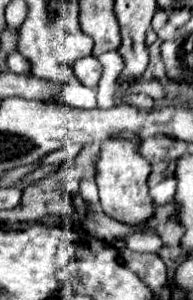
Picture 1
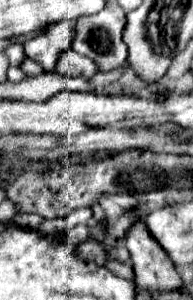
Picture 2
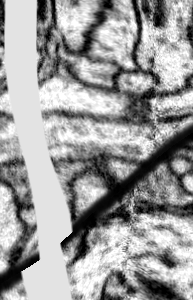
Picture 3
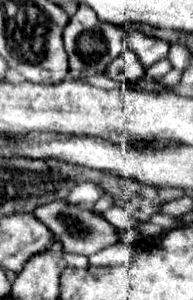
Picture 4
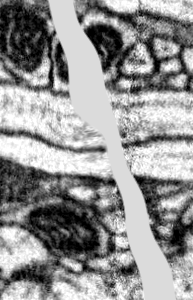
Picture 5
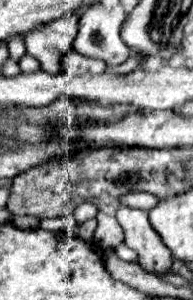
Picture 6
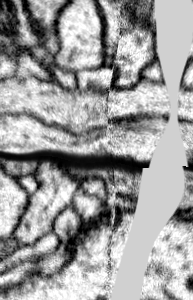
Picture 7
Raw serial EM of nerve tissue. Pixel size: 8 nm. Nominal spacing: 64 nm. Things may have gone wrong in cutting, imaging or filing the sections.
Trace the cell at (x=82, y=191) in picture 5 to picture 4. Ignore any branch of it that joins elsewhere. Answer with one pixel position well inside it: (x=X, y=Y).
(x=86, y=192)

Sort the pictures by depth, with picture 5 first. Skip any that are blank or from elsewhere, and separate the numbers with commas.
5, 4, 2, 6, 7, 3, 1

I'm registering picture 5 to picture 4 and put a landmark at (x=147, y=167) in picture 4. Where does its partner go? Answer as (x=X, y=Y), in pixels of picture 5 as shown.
(x=156, y=162)

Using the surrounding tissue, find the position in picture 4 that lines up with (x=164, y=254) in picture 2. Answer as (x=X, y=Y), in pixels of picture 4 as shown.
(x=29, y=257)

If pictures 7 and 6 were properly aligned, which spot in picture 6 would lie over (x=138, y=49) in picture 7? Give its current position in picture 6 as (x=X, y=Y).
(x=44, y=40)

